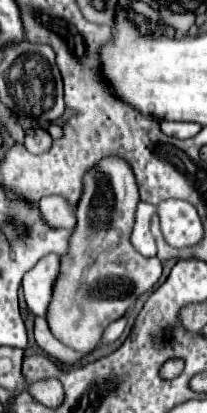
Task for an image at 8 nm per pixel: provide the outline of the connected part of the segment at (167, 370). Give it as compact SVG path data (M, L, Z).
M172 359L172 361L166 361L166 363L162 365L160 375L162 375L164 379L174 379L174 377L178 377L178 375L182 373L182 369L184 369L184 363L182 363L180 359Z

